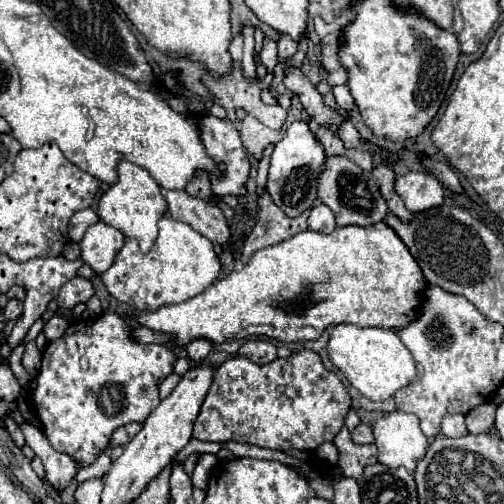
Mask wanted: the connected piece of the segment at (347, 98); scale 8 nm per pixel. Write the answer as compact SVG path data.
M335 86L333 94L335 94L335 100L337 100L337 104L339 104L341 110L345 110L345 112L355 110L355 100L353 100L353 96L351 96L351 92L349 92L347 86Z

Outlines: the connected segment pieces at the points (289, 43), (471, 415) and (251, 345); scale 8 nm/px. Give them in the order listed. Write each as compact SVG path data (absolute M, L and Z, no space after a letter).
M281 36L281 40L279 40L279 62L285 64L289 58L293 58L295 52L297 52L297 44L293 40L289 40L289 36Z
M485 402L485 404L479 404L477 408L473 408L471 412L467 412L465 414L467 430L473 434L489 432L489 428L493 426L493 420L495 420L495 410L497 410L495 402Z
M247 340L239 348L237 354L249 358L255 364L269 364L269 362L273 362L277 358L275 352L277 352L275 346L271 342L267 342L267 340Z

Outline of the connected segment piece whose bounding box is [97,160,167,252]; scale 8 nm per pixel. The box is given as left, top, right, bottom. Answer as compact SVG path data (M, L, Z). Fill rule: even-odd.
M121 160L117 164L117 184L113 184L101 198L97 206L97 216L105 224L121 230L127 238L135 238L139 242L139 248L147 252L155 238L157 238L157 220L167 212L167 202L161 196L159 184L137 164Z

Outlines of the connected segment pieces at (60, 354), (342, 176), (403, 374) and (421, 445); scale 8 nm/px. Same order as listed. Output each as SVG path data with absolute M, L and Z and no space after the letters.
M105 312L105 314L101 314L101 316L95 318L95 320L79 320L79 322L69 324L67 332L65 332L59 340L49 342L49 344L47 344L47 350L43 352L43 364L41 364L41 370L39 370L39 376L37 376L37 388L31 392L33 408L35 408L35 414L37 414L39 422L41 422L41 430L43 430L43 434L47 436L47 440L51 442L51 446L53 446L57 452L65 452L65 454L69 454L71 458L75 458L75 460L79 462L79 466L89 466L89 464L93 464L95 458L107 448L111 434L113 434L119 426L125 426L125 424L129 424L129 422L139 422L139 424L143 424L145 418L151 414L151 410L155 410L157 404L161 402L161 398L159 398L159 394L157 394L157 380L159 380L159 384L161 384L161 380L163 380L167 374L173 372L175 354L173 354L167 346L163 346L163 344L141 344L141 342L137 342L137 340L133 338L131 332L133 332L133 328L131 328L131 324L129 324L123 316L117 316L115 312Z
M339 154L325 158L325 168L317 180L317 198L335 212L337 226L347 226L347 224L371 226L375 222L381 222L389 212L379 192L379 186L373 180L373 174L361 170L347 156L339 156Z
M337 324L331 330L331 340L327 346L331 362L343 372L353 388L369 400L387 400L397 390L411 384L417 366L411 352L403 346L399 334L383 328L361 328L355 324Z
M399 410L389 412L381 420L377 420L373 426L373 436L375 436L375 446L379 450L379 462L389 468L403 466L409 472L415 470L417 460L421 460L421 456L425 456L425 450L429 446L429 440L425 438L425 434L419 428L417 416L407 414L407 412L399 412Z

